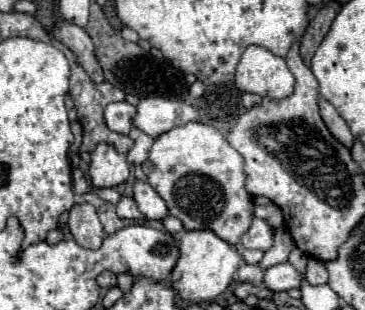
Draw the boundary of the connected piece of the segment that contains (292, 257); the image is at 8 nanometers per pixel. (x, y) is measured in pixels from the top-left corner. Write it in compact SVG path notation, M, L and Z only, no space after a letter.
M294 248L288 256L288 262L297 268L299 272L305 272L308 256L305 256L298 248Z

